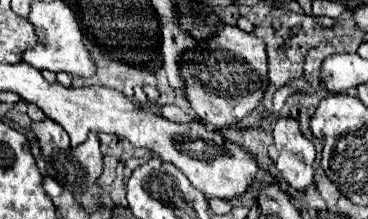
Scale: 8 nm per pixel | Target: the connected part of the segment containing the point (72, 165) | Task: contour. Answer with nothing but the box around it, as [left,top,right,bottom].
[32,118,102,196]

